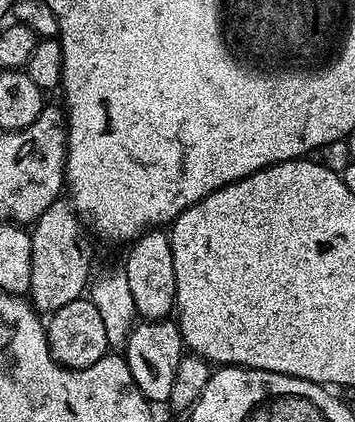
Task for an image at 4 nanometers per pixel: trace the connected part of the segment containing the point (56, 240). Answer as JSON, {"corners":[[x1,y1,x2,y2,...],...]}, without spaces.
{"corners":[[66,198,52,202,52,206,48,206,29,229,32,266,28,300,39,313,49,314,60,310,60,306,68,306,68,302,83,299,92,280,90,240,85,231,83,221]]}

